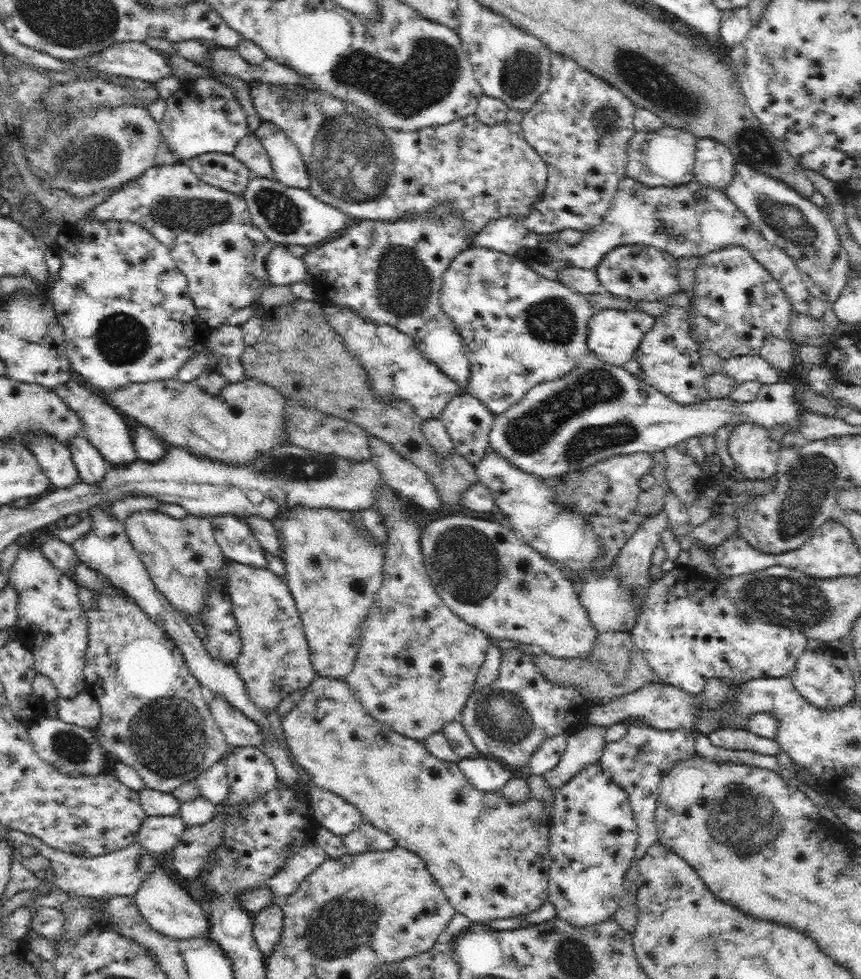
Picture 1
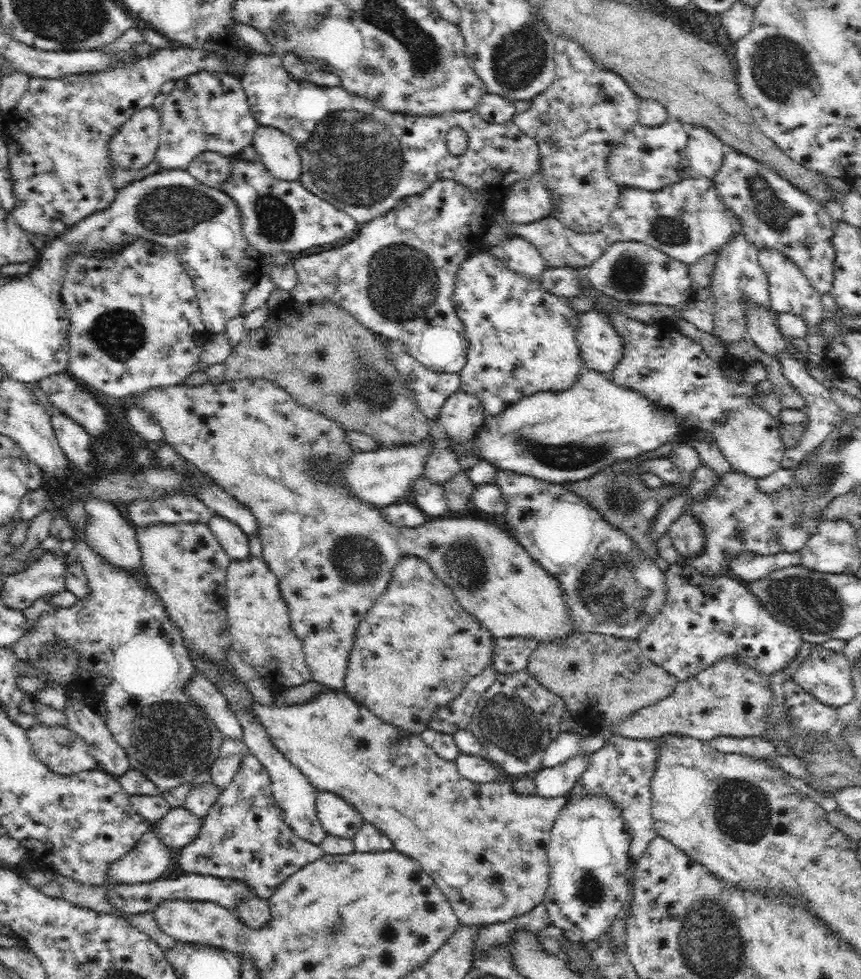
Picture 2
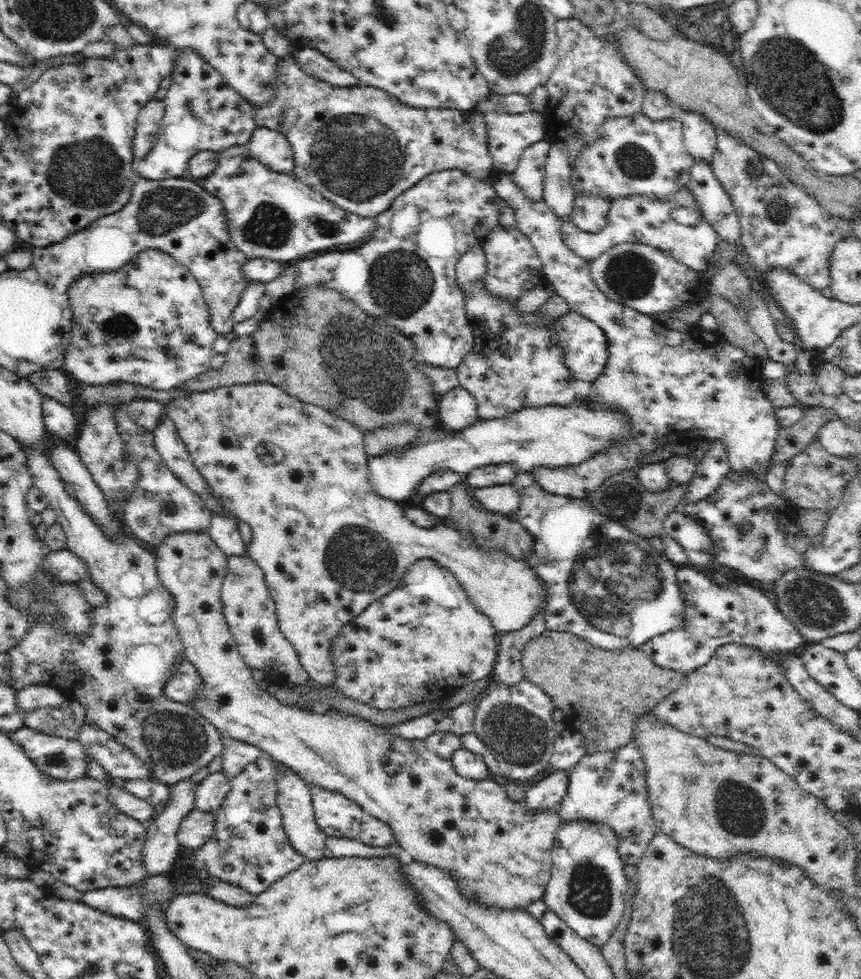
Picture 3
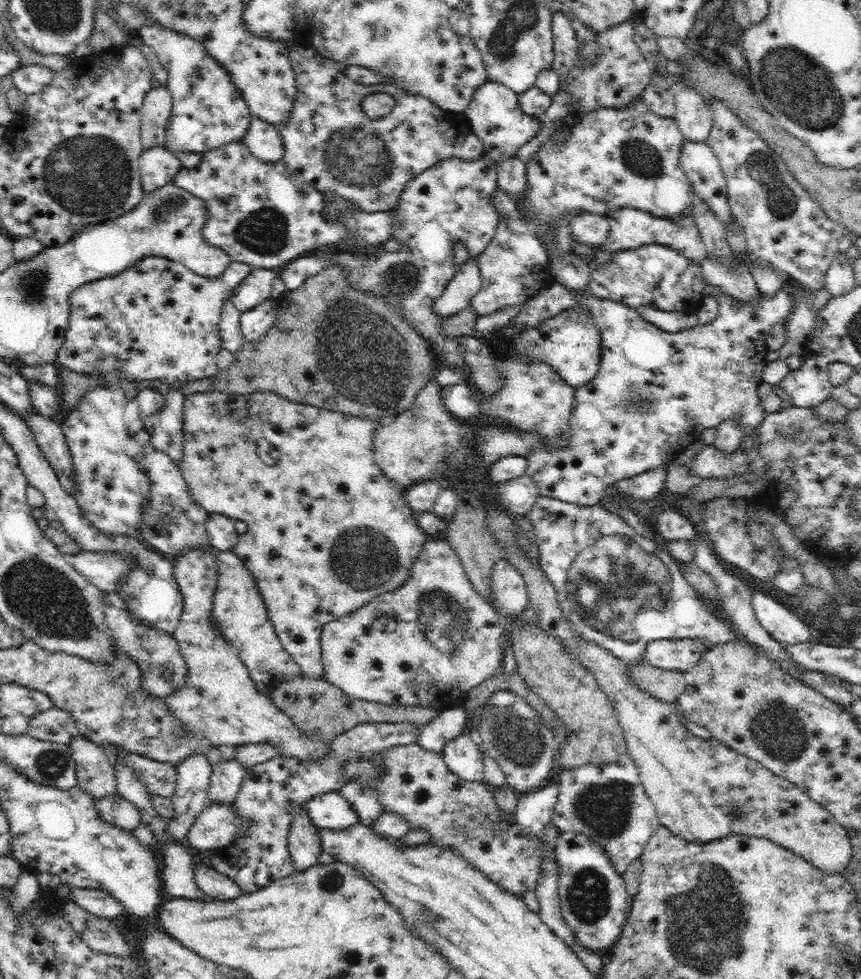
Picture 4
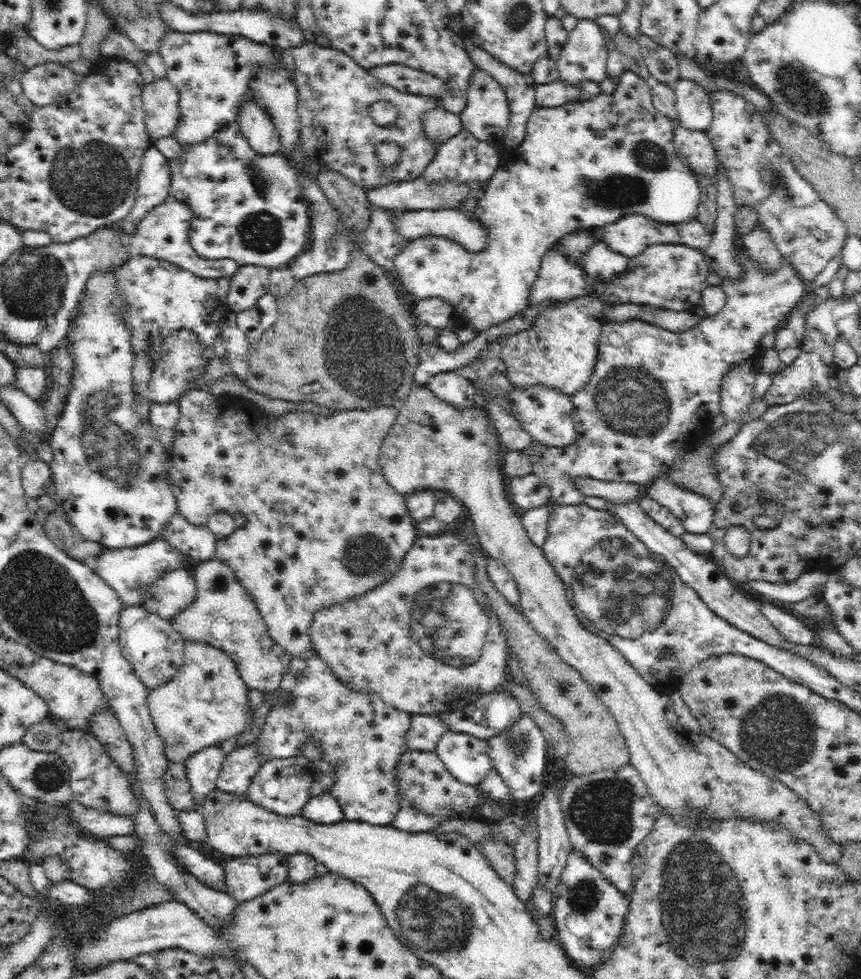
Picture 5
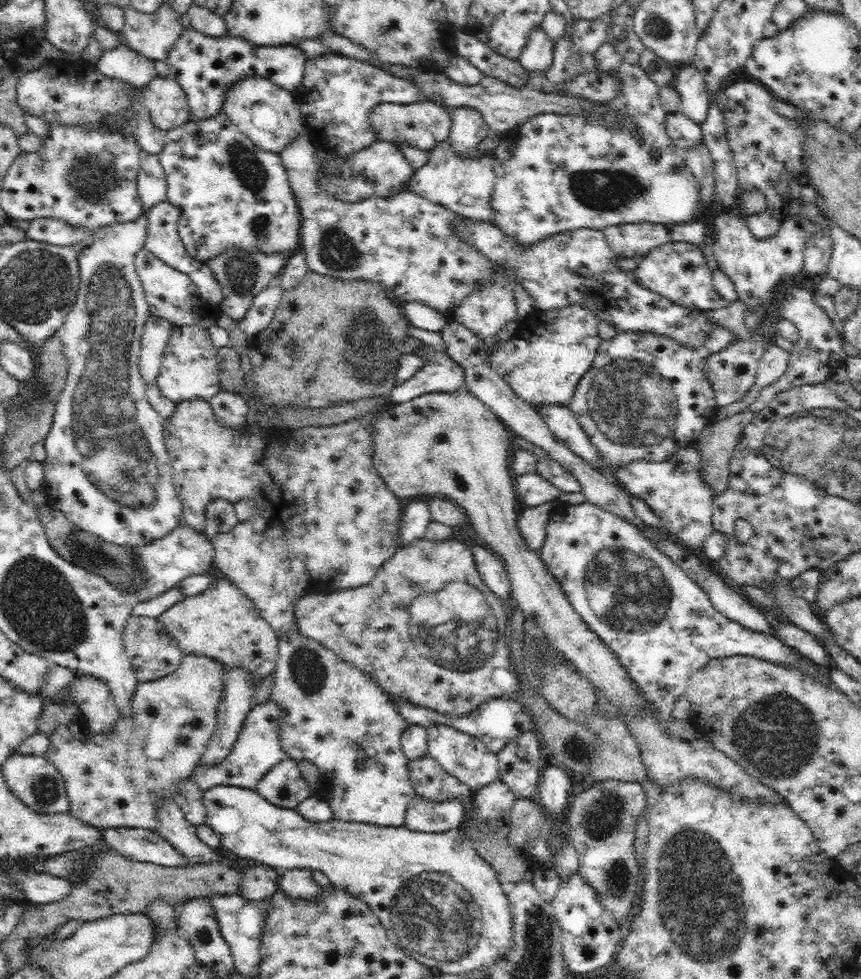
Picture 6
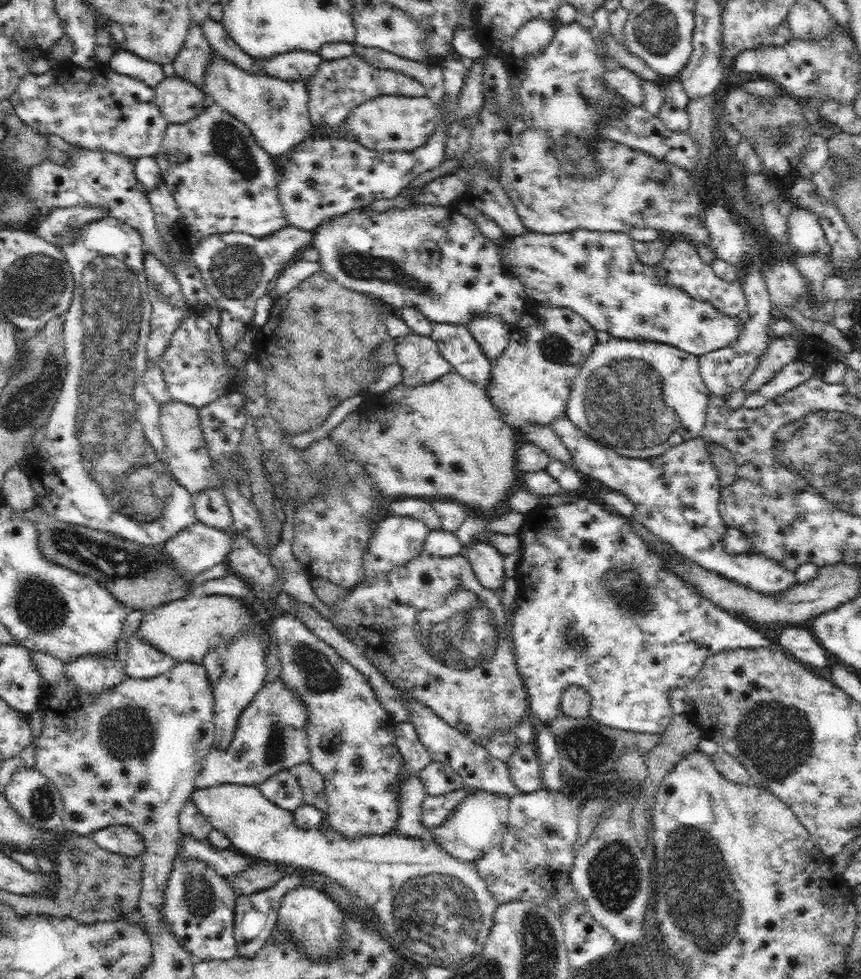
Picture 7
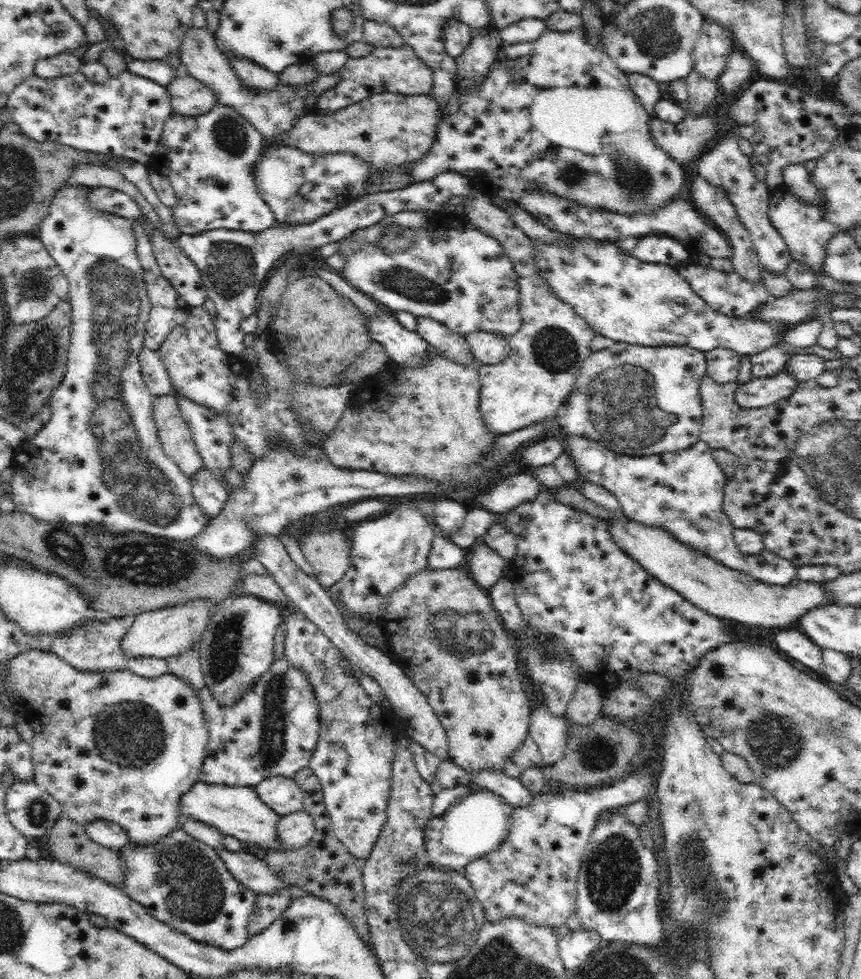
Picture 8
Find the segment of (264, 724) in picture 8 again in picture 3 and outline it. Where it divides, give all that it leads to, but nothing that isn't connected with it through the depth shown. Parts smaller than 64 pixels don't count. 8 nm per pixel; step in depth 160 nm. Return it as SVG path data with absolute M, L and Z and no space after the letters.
M223 771L209 773L196 787L196 809L216 813L224 803L232 782Z

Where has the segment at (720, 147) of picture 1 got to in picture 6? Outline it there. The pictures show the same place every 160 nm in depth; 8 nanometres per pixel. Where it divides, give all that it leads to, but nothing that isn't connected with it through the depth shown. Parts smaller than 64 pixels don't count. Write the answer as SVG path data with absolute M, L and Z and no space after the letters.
M688 62L673 78L673 85L678 91L681 111L690 120L702 125L707 118L710 99L706 91L704 73Z

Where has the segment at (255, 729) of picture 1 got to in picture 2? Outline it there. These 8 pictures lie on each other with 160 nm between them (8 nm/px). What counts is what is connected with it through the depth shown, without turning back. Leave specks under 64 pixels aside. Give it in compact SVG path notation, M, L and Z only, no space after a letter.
M195 671L190 682L186 682L184 691L194 703L204 709L208 718L214 721L220 734L223 734L226 739L243 738L242 725L230 709L227 698L202 673Z

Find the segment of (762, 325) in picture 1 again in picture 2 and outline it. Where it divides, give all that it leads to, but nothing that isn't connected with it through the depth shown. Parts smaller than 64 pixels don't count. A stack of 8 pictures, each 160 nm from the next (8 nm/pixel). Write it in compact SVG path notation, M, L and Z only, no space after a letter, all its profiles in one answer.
M738 232L718 252L717 261L711 274L711 285L715 294L713 298L715 305L712 335L720 342L724 341L728 345L737 345L742 340L749 338L745 316L747 308L743 304L744 300L771 312L768 277L765 270L760 266L758 251L758 248L748 242L743 233Z

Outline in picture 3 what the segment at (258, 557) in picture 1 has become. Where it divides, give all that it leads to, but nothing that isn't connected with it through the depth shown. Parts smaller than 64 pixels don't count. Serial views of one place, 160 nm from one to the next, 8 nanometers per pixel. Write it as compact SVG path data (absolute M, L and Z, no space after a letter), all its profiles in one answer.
M212 511L210 526L207 530L212 540L227 557L242 556L246 553L246 545L240 537L238 522L239 519L234 516L228 517Z

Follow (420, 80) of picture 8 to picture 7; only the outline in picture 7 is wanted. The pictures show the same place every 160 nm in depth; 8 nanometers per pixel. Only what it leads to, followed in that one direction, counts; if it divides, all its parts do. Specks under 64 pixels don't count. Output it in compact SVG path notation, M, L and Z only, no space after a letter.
M357 54L344 58L323 60L319 69L312 75L309 83L308 110L313 126L331 126L340 132L344 121L362 102L379 96L396 94L405 97L426 96L425 86L414 78L402 74L399 70L376 68Z

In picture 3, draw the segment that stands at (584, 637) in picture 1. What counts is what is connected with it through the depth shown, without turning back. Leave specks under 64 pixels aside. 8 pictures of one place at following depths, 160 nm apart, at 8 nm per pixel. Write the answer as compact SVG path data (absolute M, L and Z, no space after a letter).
M271 383L240 384L234 386L222 386L203 392L192 392L189 395L183 394L174 398L165 405L168 416L174 422L177 433L186 446L187 452L192 457L192 463L196 469L202 473L202 477L208 481L208 489L212 491L212 496L224 509L231 512L231 516L247 522L252 530L252 540L246 546L246 555L258 563L260 569L264 571L264 581L266 582L270 597L276 603L276 617L278 626L284 637L294 645L298 660L304 670L308 673L310 681L314 684L333 686L336 678L334 661L330 646L340 630L348 624L352 618L362 614L364 610L385 594L392 593L402 582L402 577L408 572L414 563L424 558L435 560L440 566L450 570L455 575L456 580L462 585L468 601L484 614L490 617L492 626L501 634L514 632L524 628L538 614L540 610L547 607L547 590L542 587L541 578L534 572L534 569L524 559L516 559L500 551L500 549L478 549L474 543L474 536L470 533L462 533L454 527L438 524L430 528L416 526L405 514L404 508L394 500L388 500L380 496L373 488L369 479L368 459L364 445L364 432L356 425L336 416L322 406L312 403L302 402L298 397L288 394L284 389L274 386Z

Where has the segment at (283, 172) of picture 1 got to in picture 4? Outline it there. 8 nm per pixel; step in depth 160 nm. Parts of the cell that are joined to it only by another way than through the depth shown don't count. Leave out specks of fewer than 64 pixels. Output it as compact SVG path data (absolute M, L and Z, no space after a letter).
M252 117L243 141L248 145L249 151L261 161L282 161L284 143L277 125Z

